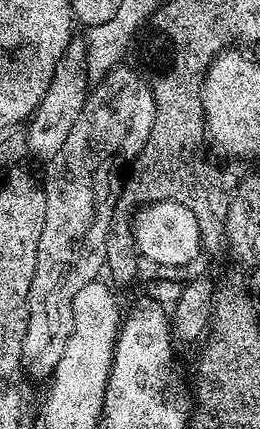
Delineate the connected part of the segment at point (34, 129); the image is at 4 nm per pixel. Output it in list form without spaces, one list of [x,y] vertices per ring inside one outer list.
[[[71,38],[68,49],[60,57],[56,65],[56,73],[52,73],[52,81],[40,101],[40,105],[34,110],[24,127],[27,152],[41,161],[48,161],[56,157],[57,151],[64,145],[68,133],[72,133],[72,125],[76,125],[76,117],[86,104],[88,85],[86,87],[88,72],[86,69],[86,44],[81,38]]]

